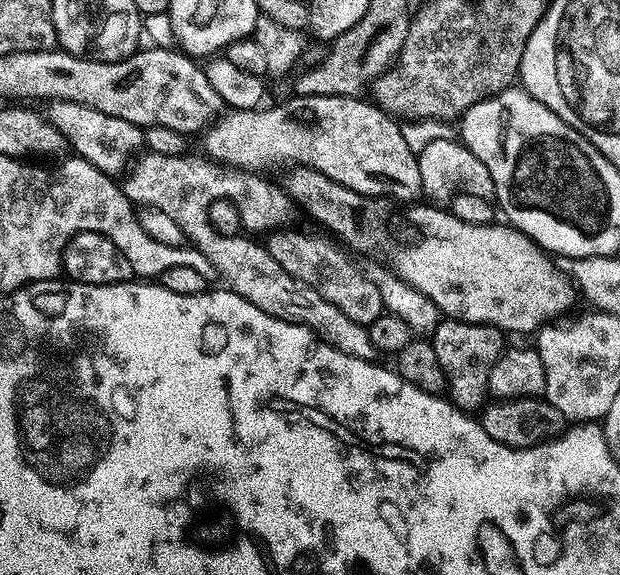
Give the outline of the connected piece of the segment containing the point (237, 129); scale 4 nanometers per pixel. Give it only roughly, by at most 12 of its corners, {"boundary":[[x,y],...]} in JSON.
{"boundary":[[299,97],[205,130],[234,169],[281,157],[414,203],[415,150],[369,100]]}

